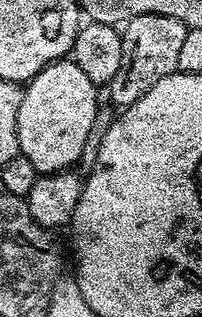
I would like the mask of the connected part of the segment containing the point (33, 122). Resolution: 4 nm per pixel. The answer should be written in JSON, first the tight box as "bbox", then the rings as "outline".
{"bbox":[17,58,98,174],"outline":[[[69,58],[54,60],[24,85],[17,115],[17,147],[20,155],[25,156],[39,174],[72,169],[73,163],[84,154],[85,143],[97,120],[97,92],[98,85],[93,84],[91,78],[87,78],[87,74],[83,74],[83,70],[79,70],[79,66]]]}

